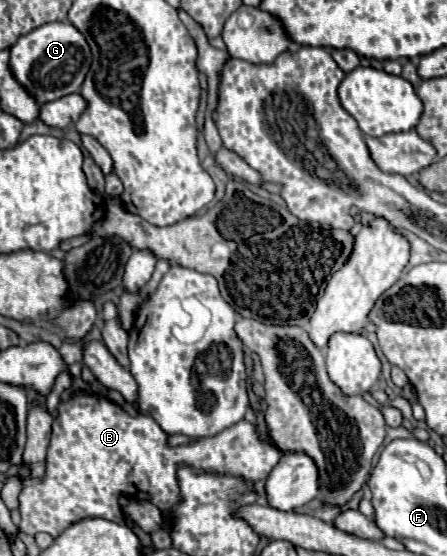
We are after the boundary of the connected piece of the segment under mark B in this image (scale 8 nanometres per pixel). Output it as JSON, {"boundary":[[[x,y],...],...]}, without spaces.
{"boundary":[[[103,394],[71,396],[63,400],[57,410],[59,414],[53,422],[53,436],[45,458],[45,474],[41,478],[31,478],[29,464],[19,468],[19,478],[23,482],[19,494],[19,530],[31,536],[47,532],[55,538],[73,522],[89,516],[123,524],[125,518],[119,508],[121,494],[135,500],[149,500],[161,512],[169,512],[183,502],[177,478],[181,466],[255,482],[265,480],[283,456],[277,448],[261,444],[255,426],[247,420],[233,424],[217,436],[171,448],[167,444],[169,434],[163,432],[151,416],[129,416]]]}

